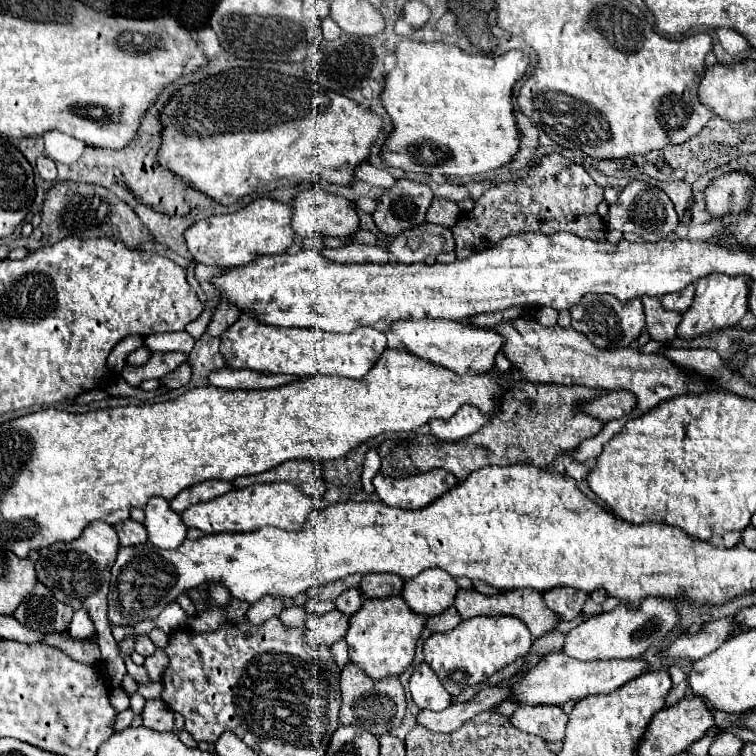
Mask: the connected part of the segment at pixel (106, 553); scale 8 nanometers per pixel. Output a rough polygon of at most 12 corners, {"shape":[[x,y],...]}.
{"shape":[[106,522],[40,550],[36,578],[86,610],[110,688],[126,666],[106,620],[120,542]]}

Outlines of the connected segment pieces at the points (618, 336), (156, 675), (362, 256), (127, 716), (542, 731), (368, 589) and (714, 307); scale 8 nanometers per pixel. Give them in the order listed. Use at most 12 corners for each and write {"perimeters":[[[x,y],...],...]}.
{"perimeters":[[[588,294],[572,328],[598,348],[628,348],[644,330],[640,300]],[[161,648],[145,659],[151,682],[161,682],[168,657]],[[346,244],[322,250],[340,264],[390,262],[382,246]],[[131,708],[118,713],[115,732],[130,726],[135,714]],[[520,706],[512,726],[562,740],[568,716],[558,706]],[[364,574],[364,598],[390,598],[400,594],[396,574]],[[748,278],[696,282],[678,338],[736,326],[748,312]]]}

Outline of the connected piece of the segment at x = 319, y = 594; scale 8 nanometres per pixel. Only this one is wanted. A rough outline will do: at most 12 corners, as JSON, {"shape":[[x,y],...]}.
{"shape":[[344,580],[316,586],[306,594],[334,602],[348,586]]}

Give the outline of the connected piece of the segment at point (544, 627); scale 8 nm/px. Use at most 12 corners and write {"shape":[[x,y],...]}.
{"shape":[[460,588],[454,606],[464,620],[516,616],[534,638],[560,620],[536,590],[484,596]]}

